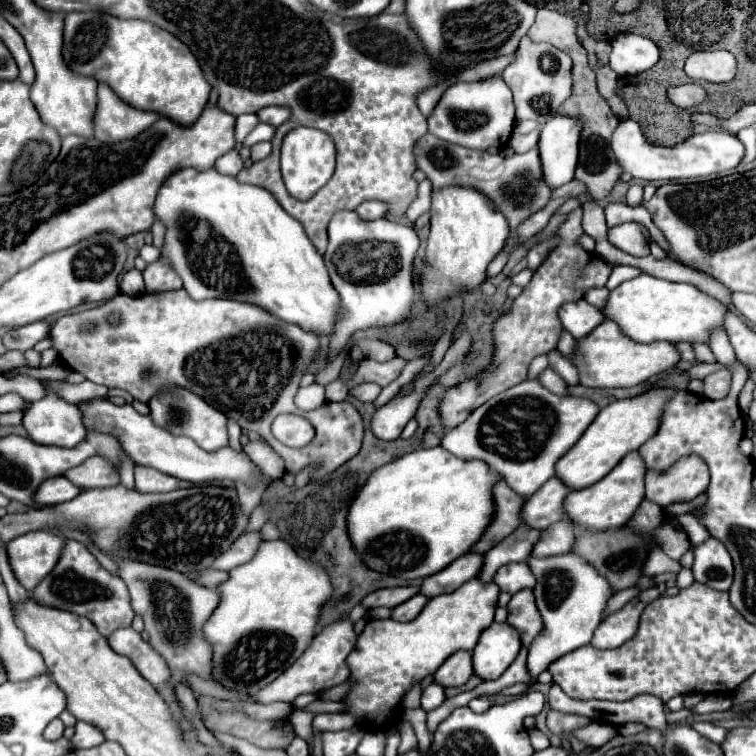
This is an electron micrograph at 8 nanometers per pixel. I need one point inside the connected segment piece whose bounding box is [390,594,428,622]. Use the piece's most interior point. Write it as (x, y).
(411, 608)

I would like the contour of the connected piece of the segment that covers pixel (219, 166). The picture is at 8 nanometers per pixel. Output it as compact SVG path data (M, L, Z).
M230 150L228 154L220 156L220 158L216 160L216 164L214 164L214 168L216 168L220 174L228 174L228 176L236 176L236 174L242 170L242 166L244 166L244 162L242 162L242 158L238 156L236 150Z

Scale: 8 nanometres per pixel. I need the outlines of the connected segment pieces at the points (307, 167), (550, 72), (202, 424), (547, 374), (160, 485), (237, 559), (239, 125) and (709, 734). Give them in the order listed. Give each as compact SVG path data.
M294 128L282 142L280 164L288 192L298 200L308 200L332 177L336 166L336 146L332 138L322 130Z
M528 36L520 40L520 46L516 50L514 62L504 70L502 78L510 86L514 94L514 106L516 106L516 120L538 120L544 124L550 120L550 114L556 114L560 104L572 94L572 60L562 50L554 48L548 42L532 42Z
M174 388L170 392L162 392L158 396L154 396L150 402L150 416L152 420L170 430L172 434L180 434L180 436L188 436L192 438L200 448L204 450L218 450L218 448L224 448L228 446L228 430L226 430L226 416L212 408L210 404L206 404L202 398L198 398L194 392L190 390L180 390L180 388Z
M546 368L540 376L538 376L538 380L540 380L540 384L544 386L544 388L548 388L552 394L558 394L558 396L568 396L570 392L568 392L568 384L552 370L552 368Z
M136 466L134 470L136 476L136 490L140 492L172 492L172 490L180 490L180 488L188 488L188 482L182 482L178 478L172 478L168 474L162 474L158 470L152 468L144 468L144 466Z
M258 532L242 534L240 538L236 538L236 542L232 542L232 546L228 550L224 550L224 554L216 556L216 562L212 564L212 568L230 572L232 568L236 568L240 564L246 564L256 554L258 544L260 544Z
M242 114L242 116L236 116L236 142L240 144L256 124L258 124L256 114Z
M694 722L692 728L694 728L696 732L700 732L704 738L708 738L708 740L712 740L712 742L716 742L716 744L722 744L724 738L726 738L726 734L728 734L726 728L716 726L716 724L712 724L712 722Z

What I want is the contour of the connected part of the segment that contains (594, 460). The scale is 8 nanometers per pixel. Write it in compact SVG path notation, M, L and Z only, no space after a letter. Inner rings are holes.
M650 390L642 396L608 404L586 428L582 438L556 462L556 478L560 478L570 490L582 490L602 480L628 452L638 450L640 444L656 432L660 408L672 394L674 390Z

